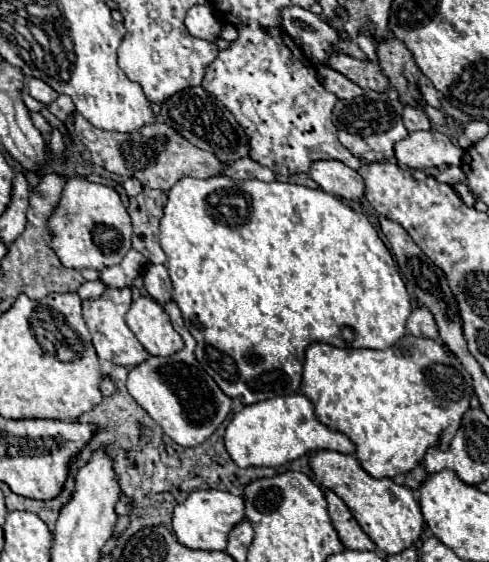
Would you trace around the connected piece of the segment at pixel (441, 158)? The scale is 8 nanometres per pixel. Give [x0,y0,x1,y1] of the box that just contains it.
[395,130,465,168]

